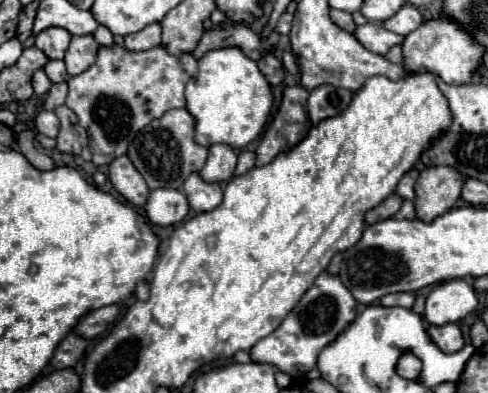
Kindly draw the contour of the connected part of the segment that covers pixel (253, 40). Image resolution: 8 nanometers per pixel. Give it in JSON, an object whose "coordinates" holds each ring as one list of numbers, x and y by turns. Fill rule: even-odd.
{"coordinates":[[224,20,222,24,208,28,192,54,196,56,196,60,200,60,200,56,204,56,206,52,220,48,240,48,250,60,260,60,264,56,260,36,254,34,244,22]]}

